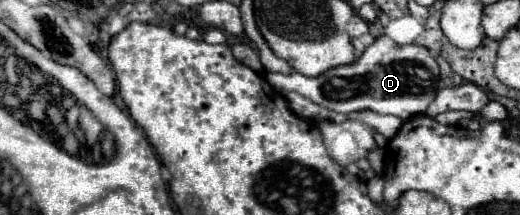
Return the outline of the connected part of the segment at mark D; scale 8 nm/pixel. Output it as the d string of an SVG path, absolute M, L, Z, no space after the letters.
M380 36L354 64L332 68L316 78L300 72L288 76L268 72L266 78L278 92L298 92L334 112L348 114L354 110L374 110L378 114L394 114L406 120L414 114L424 114L428 104L434 100L440 84L440 68L428 48L418 44L400 46L392 38Z

